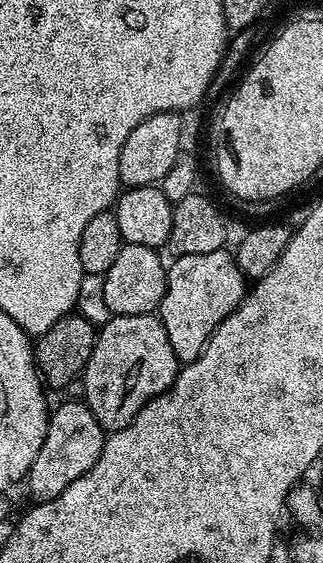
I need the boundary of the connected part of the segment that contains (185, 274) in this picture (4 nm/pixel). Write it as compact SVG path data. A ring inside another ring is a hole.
M227 248L206 255L182 255L167 266L167 272L165 297L158 316L162 327L166 327L166 339L174 347L177 362L196 361L212 332L240 306L246 292L246 278Z

